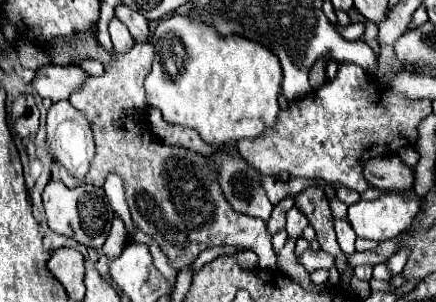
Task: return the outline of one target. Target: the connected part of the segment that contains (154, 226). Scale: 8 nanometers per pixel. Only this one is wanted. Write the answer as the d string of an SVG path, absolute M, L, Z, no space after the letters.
M135 43L127 53L115 53L103 75L87 75L83 85L71 93L69 103L85 113L93 127L97 153L83 181L67 175L63 167L59 173L61 181L67 187L81 184L102 187L104 182L94 182L94 177L103 178L107 171L115 171L125 183L125 197L135 225L161 245L161 251L175 271L189 267L201 251L215 245L251 249L259 257L259 269L277 271L277 255L271 247L265 223L231 211L215 179L215 169L207 165L205 157L159 143L145 127L145 121L137 119L139 111L149 107L145 101L143 77L151 71L151 63L153 47L149 43Z

